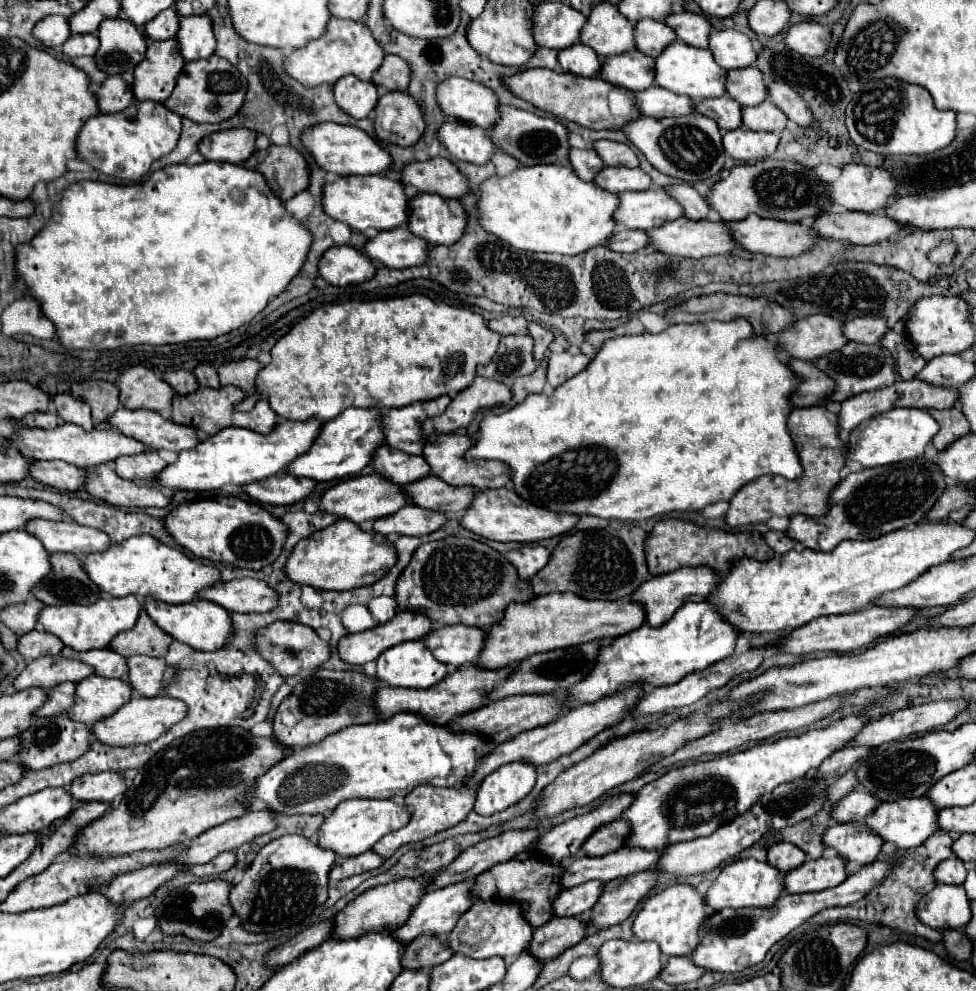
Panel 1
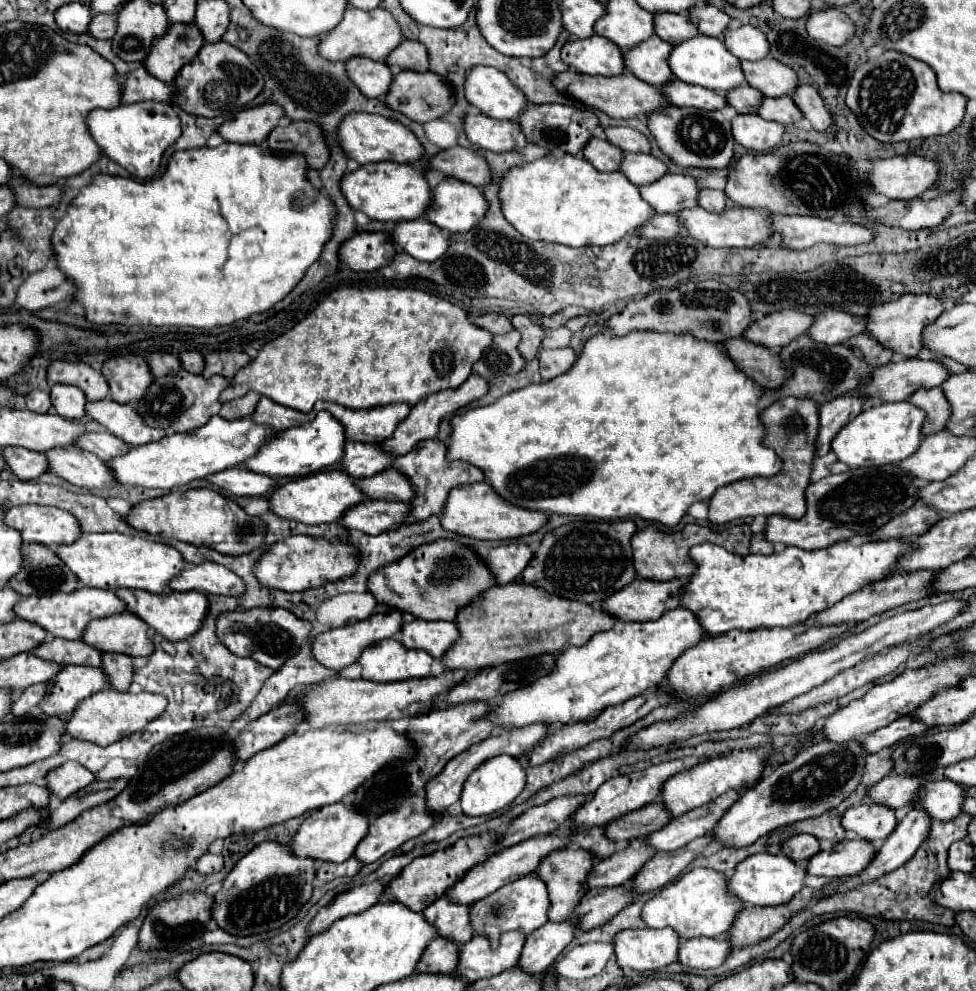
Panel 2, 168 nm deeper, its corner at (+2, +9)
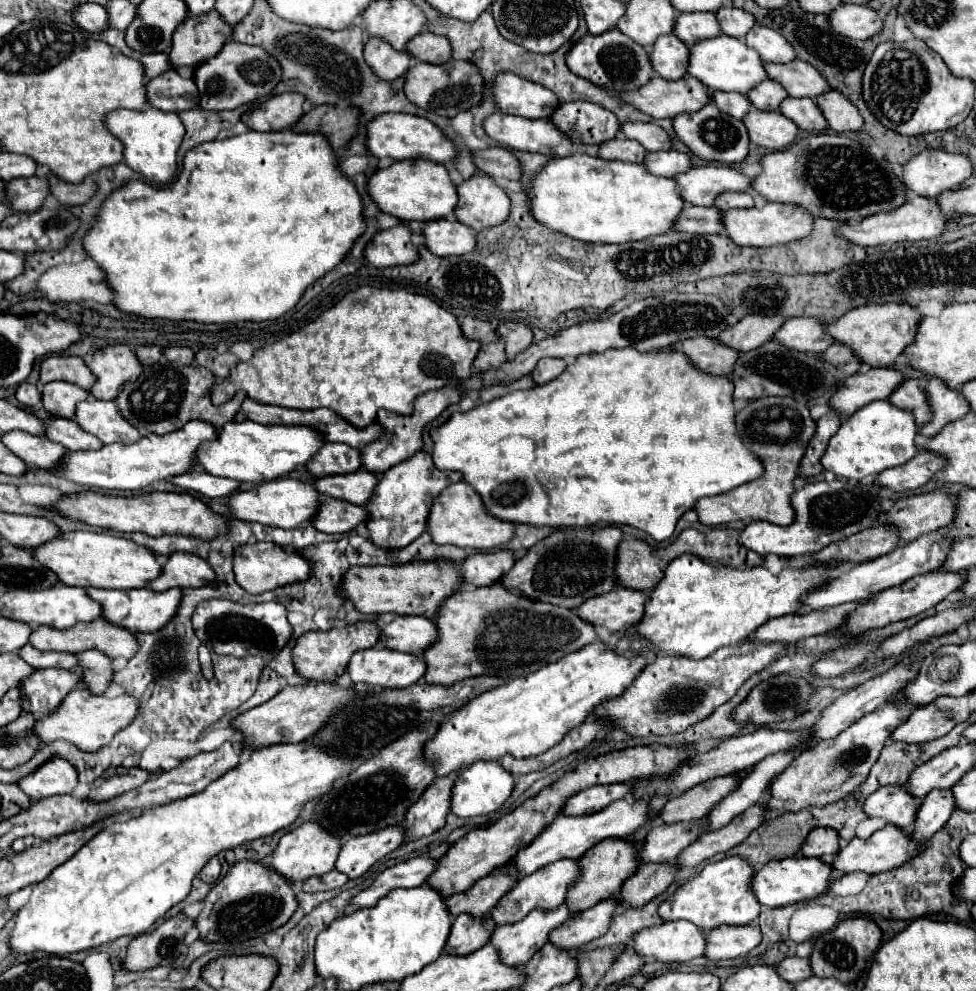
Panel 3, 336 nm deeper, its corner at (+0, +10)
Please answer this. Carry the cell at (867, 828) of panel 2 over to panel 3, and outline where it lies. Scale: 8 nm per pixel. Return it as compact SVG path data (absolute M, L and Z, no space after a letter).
M898 784L884 786L868 796L868 800L864 802L864 812L870 818L884 818L888 824L896 824L908 832L914 824L918 806L920 800L916 800L916 796L912 796L904 784Z

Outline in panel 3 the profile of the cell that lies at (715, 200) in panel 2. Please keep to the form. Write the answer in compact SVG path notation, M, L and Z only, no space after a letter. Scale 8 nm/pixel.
M724 192L716 198L716 208L730 210L730 208L748 208L754 206L754 200L748 192Z

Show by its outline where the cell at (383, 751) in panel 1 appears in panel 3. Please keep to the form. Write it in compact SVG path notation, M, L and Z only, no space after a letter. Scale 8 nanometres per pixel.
M306 742L274 744L260 750L256 748L244 764L228 770L198 794L144 810L140 816L124 822L108 822L70 860L34 886L30 900L20 908L12 928L12 950L20 954L42 950L46 954L66 956L110 944L122 936L140 936L148 932L156 920L188 896L192 878L210 858L218 856L222 850L232 850L244 842L270 836L276 830L290 826L308 800L326 794L332 782L346 776L352 768L354 760L344 756L332 758L330 752Z

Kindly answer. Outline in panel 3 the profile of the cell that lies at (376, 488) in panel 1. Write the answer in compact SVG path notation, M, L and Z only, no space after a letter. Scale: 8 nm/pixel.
M290 478L264 482L252 490L240 490L230 496L228 500L228 512L224 516L244 520L244 522L258 522L264 526L276 526L276 528L296 528L304 522L310 522L316 514L320 502L320 494L316 492L312 482L298 482Z

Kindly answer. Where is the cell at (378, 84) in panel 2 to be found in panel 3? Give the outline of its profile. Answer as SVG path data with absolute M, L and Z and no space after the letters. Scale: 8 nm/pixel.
M370 36L364 46L364 58L368 66L382 78L382 80L396 80L406 74L410 68L410 54L406 50L394 50L388 42L378 36Z

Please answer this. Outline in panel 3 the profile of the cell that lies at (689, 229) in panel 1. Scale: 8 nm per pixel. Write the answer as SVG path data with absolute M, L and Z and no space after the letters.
M768 202L762 208L732 208L722 214L722 222L726 226L726 234L740 246L784 246L796 240L802 240L812 234L814 216L808 208L800 208L796 204L778 204Z

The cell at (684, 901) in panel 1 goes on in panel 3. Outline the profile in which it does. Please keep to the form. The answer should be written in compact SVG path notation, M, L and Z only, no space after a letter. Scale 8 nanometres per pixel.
M728 856L720 862L708 864L696 878L680 886L662 906L660 916L664 920L688 920L704 932L722 924L742 926L750 924L760 914L760 902L752 892L752 878L756 868L742 856Z

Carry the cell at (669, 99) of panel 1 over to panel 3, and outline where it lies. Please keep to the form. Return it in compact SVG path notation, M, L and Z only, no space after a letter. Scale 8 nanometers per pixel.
M714 92L712 102L722 112L728 112L730 116L736 116L736 118L744 118L748 114L748 110L752 108L752 102L748 100L748 96L744 96L740 92Z

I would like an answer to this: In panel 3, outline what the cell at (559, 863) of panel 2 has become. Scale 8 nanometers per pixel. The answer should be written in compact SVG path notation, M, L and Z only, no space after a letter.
M608 838L608 840L602 840L600 844L592 846L578 860L578 864L582 868L582 876L576 882L576 886L572 886L568 890L568 896L566 896L568 908L574 914L578 914L578 912L592 908L594 904L598 904L598 902L602 902L606 898L612 898L614 894L618 894L624 880L628 876L636 874L636 870L640 866L640 860L636 860L636 852L640 850L640 844L642 842L632 842L632 840L622 840L622 838Z

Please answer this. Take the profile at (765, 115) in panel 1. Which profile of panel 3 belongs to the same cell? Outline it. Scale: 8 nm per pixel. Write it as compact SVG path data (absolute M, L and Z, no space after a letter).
M786 98L780 104L780 112L790 120L794 120L794 124L800 130L824 132L828 128L824 114L820 114L820 108L812 98Z

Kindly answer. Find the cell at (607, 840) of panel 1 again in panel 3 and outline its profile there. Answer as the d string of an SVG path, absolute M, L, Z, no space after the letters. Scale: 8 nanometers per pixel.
M728 774L722 778L706 780L706 784L698 784L684 792L678 798L672 798L662 810L660 818L666 824L682 822L682 820L698 820L708 814L708 808L716 804L716 800L722 800L736 788L736 780L740 780L740 774Z

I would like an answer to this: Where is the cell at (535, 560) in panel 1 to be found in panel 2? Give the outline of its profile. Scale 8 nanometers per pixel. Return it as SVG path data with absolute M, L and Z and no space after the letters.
M512 541L512 543L502 543L494 547L488 553L486 563L492 575L498 579L498 585L506 585L506 583L512 583L526 569L532 557L534 557L534 551L526 543Z

